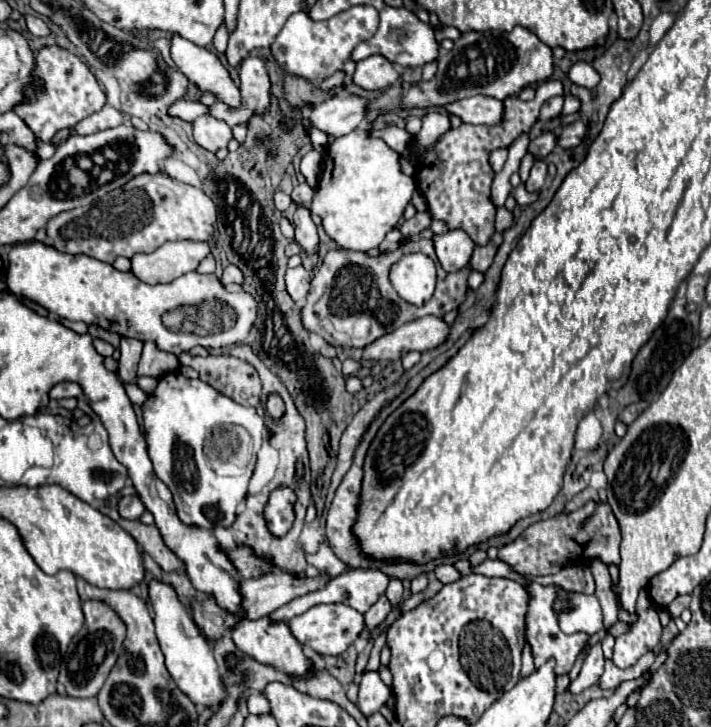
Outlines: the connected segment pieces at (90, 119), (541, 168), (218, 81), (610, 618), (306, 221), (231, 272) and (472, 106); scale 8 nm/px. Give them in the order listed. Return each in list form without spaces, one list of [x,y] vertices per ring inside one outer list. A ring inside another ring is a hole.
[[[105,104],[99,112],[87,116],[85,120],[81,120],[75,126],[75,134],[93,134],[97,130],[119,126],[123,120],[125,120],[125,116],[123,116],[121,110],[117,110],[113,104]]]
[[[537,158],[535,164],[533,164],[533,168],[531,168],[529,180],[525,182],[525,188],[527,188],[529,192],[541,190],[543,184],[545,184],[545,178],[547,178],[547,164],[545,164],[541,158]]]
[[[173,36],[171,58],[175,60],[177,68],[189,78],[189,82],[197,84],[203,92],[217,94],[219,100],[227,106],[239,106],[239,88],[233,84],[227,68],[211,50],[199,48],[181,36]]]
[[[599,598],[599,602],[603,608],[603,624],[605,624],[605,628],[609,628],[611,624],[617,622],[617,614],[619,614],[615,598]]]
[[[299,206],[295,212],[295,218],[293,218],[293,224],[295,224],[295,242],[299,242],[301,250],[307,256],[313,256],[319,250],[319,236],[317,236],[317,228],[311,220],[311,212],[307,208]]]
[[[229,264],[229,266],[225,268],[223,276],[221,276],[221,284],[223,284],[223,286],[225,286],[225,284],[231,284],[231,282],[235,282],[235,284],[241,284],[241,282],[243,282],[241,270],[237,270],[237,266],[233,266],[233,264]]]
[[[471,96],[463,100],[455,100],[443,106],[449,114],[459,116],[467,124],[497,124],[501,122],[501,100]]]

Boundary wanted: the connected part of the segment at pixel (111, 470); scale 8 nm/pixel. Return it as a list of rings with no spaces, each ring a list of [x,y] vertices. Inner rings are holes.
[[[37,412],[37,414],[25,416],[25,424],[41,428],[41,432],[51,440],[53,452],[55,452],[55,462],[51,468],[27,470],[17,484],[25,484],[25,486],[59,484],[61,488],[69,490],[71,494],[75,494],[77,498],[81,498],[87,504],[105,500],[123,488],[123,484],[127,480],[127,470],[113,456],[109,442],[107,442],[107,430],[101,424],[89,424],[89,426],[81,428],[75,420],[67,420],[59,414],[47,414],[47,412]]]

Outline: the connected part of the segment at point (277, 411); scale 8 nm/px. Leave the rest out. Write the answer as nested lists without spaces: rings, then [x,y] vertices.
[[[273,394],[273,396],[267,398],[267,412],[269,412],[273,418],[279,418],[279,416],[283,414],[283,410],[285,410],[283,400],[281,400],[277,394]]]

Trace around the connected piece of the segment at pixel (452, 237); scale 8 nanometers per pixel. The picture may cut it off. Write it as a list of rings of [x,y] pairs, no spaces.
[[[463,230],[435,234],[433,246],[445,272],[459,272],[467,268],[475,250],[475,242]]]

